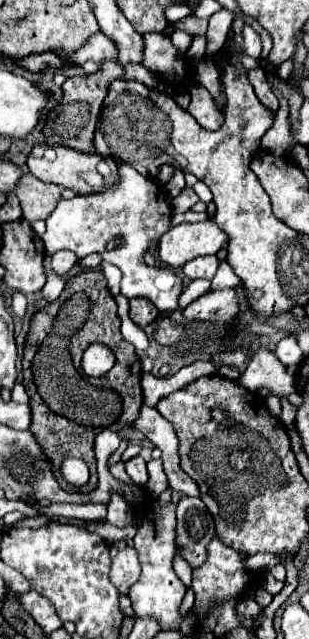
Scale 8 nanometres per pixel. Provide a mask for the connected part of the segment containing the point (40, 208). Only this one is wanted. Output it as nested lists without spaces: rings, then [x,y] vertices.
[[[21,178],[21,184],[17,184],[17,198],[23,208],[23,218],[33,220],[45,220],[49,212],[57,206],[61,200],[61,188],[53,184],[41,184],[37,178]]]

